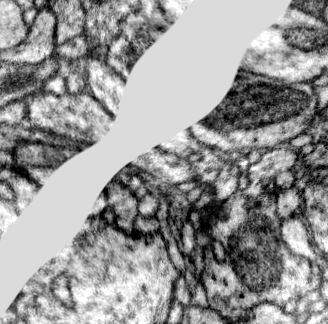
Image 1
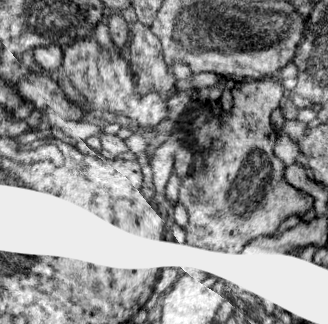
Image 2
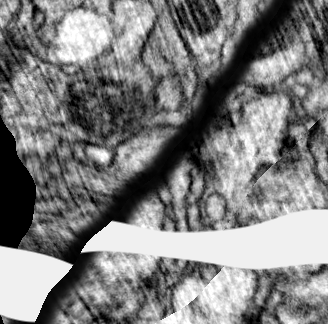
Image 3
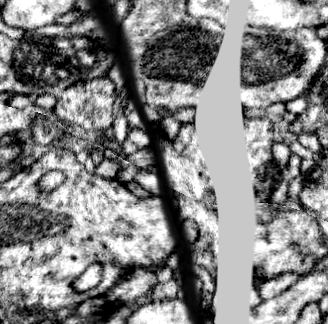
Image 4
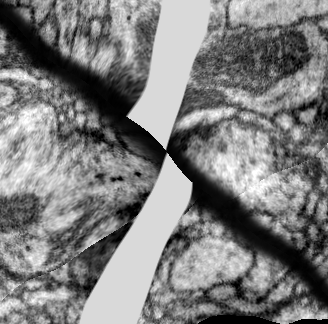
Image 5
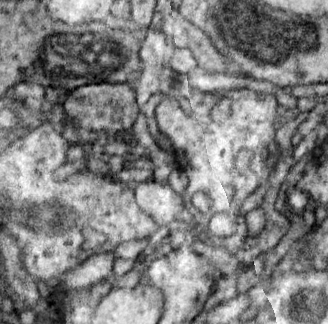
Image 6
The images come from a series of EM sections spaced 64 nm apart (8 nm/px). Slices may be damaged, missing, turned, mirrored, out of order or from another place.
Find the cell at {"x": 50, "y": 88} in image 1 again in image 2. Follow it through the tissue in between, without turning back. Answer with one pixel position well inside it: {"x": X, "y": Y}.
{"x": 102, "y": 36}

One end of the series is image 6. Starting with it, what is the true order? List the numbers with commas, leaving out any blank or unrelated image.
6, 5, 4, 3, 2, 1

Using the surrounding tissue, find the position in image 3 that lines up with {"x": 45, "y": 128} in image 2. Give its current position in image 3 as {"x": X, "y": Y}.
{"x": 83, "y": 193}

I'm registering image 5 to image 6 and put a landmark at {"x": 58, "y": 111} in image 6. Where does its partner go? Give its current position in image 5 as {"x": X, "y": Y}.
{"x": 44, "y": 83}

